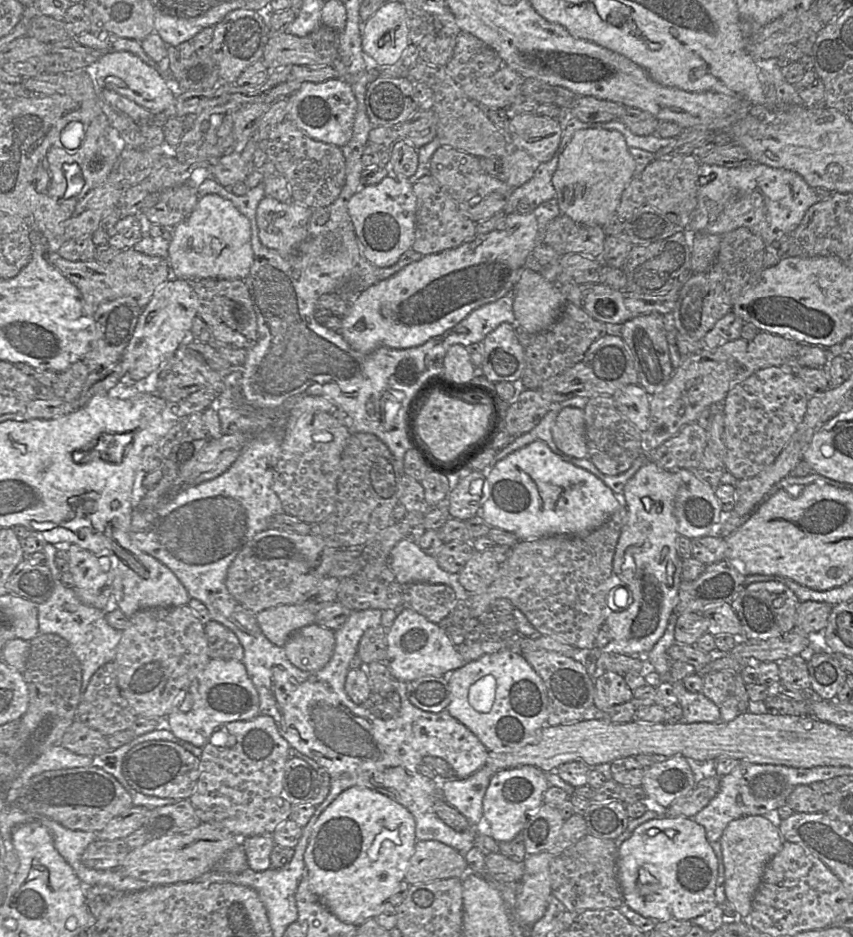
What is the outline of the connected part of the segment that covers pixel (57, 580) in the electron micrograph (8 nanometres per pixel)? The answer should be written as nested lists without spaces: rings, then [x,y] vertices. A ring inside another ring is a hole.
[[[46,543],[43,553],[46,565],[49,567],[54,589],[51,596],[38,606],[39,634],[54,633],[69,642],[77,655],[82,668],[81,696],[87,688],[92,675],[104,664],[113,661],[122,631],[111,627],[106,620],[106,611],[84,604],[75,590],[66,588],[61,580],[61,574],[56,564],[58,550],[51,543]]]

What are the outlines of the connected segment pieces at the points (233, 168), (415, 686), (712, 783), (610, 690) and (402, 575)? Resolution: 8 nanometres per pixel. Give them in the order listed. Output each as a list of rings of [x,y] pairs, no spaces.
[[[239,150],[232,151],[216,160],[212,176],[222,186],[230,188],[237,182],[244,182],[253,169],[253,163],[243,159]]]
[[[424,676],[406,684],[407,697],[415,707],[431,713],[446,711],[450,703],[447,676]]]
[[[717,775],[702,779],[687,795],[674,800],[665,814],[669,817],[692,818],[715,797],[719,785],[720,777]]]
[[[606,671],[594,683],[594,705],[600,711],[606,711],[632,699],[633,691],[627,686],[623,675]]]
[[[400,540],[391,550],[389,557],[389,567],[395,575],[395,582],[402,586],[414,582],[426,582],[430,584],[444,584],[450,586],[456,595],[457,600],[468,600],[470,594],[463,588],[458,580],[458,574],[448,573],[439,565],[435,556],[424,553],[417,543]]]

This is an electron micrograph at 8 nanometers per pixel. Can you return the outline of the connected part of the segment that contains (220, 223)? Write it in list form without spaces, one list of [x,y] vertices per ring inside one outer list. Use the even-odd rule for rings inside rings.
[[[208,194],[199,199],[192,213],[175,226],[175,235],[169,246],[169,264],[176,279],[245,279],[253,264],[251,223],[234,204],[217,194]]]

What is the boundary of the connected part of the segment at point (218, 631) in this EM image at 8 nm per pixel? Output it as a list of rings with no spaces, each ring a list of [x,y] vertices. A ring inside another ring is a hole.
[[[211,620],[204,625],[204,630],[210,659],[243,660],[243,646],[230,629]]]

